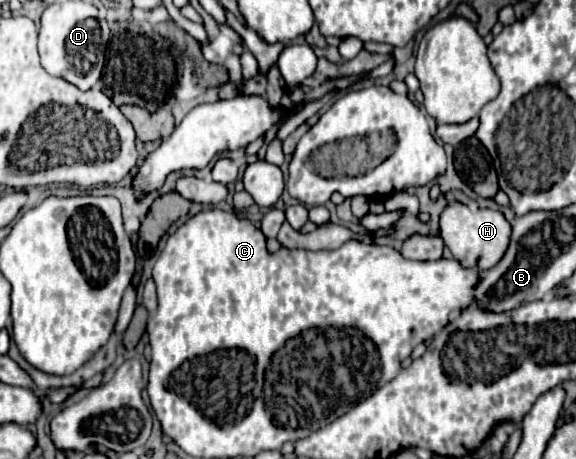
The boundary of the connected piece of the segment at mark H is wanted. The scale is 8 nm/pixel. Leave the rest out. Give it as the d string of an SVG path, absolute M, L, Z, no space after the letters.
M451 201L439 217L439 231L441 231L441 239L445 241L445 245L451 249L451 253L461 265L465 267L477 265L481 269L491 269L495 263L499 263L501 255L505 255L507 251L511 225L501 211L493 211L493 209L473 211L459 201Z

